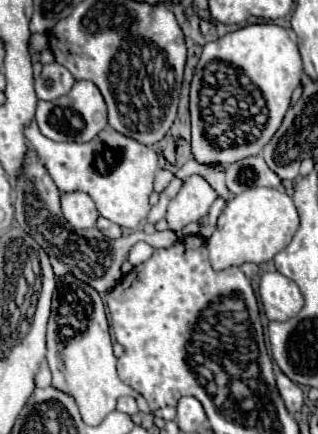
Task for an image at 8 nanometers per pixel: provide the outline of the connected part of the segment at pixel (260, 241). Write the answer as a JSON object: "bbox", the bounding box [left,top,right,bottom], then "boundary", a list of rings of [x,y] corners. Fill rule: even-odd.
{"bbox":[208,188,298,270],"boundary":[[[254,188],[238,196],[232,196],[226,210],[216,222],[216,232],[208,240],[210,266],[224,270],[230,266],[242,266],[246,262],[266,264],[280,250],[284,250],[298,230],[298,212],[292,198],[278,188]]]}

